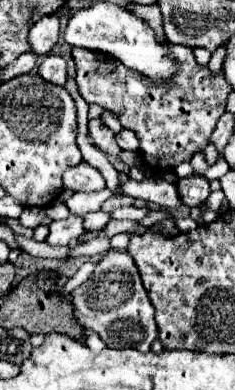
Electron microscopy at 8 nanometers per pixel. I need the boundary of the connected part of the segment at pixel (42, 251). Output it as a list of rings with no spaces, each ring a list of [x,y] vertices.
[[[17,237],[17,241],[33,257],[57,257],[57,259],[63,259],[67,255],[65,247],[51,247],[49,243],[37,243],[35,239],[25,239],[25,237]]]

